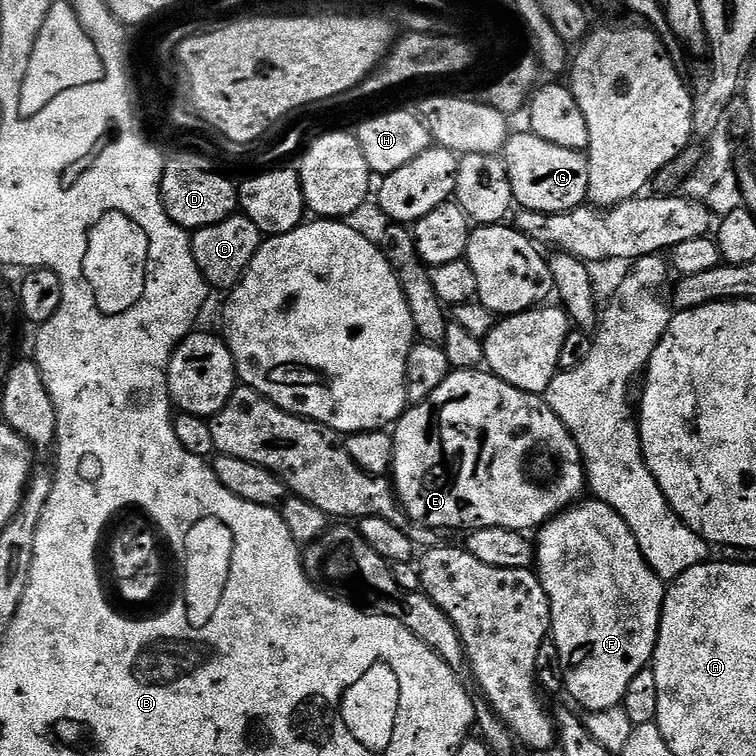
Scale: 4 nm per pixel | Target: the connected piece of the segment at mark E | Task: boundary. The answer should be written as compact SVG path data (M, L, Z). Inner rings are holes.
M452 370L442 382L442 386L438 386L438 390L432 392L427 402L409 407L405 411L394 428L390 479L396 490L396 499L399 500L401 508L404 509L413 525L433 530L441 530L440 528L468 528L467 530L509 528L512 532L527 533L528 528L539 529L552 517L559 516L561 512L573 507L585 495L583 492L586 492L586 473L584 459L578 450L578 442L549 408L546 406L540 407L541 409L532 408L528 400L531 400L529 393L502 382L487 370Z

